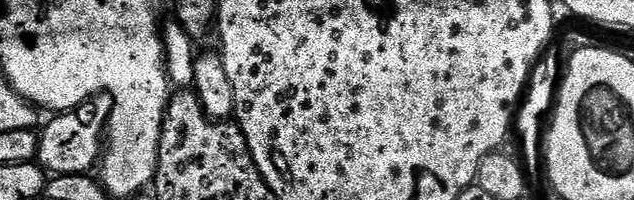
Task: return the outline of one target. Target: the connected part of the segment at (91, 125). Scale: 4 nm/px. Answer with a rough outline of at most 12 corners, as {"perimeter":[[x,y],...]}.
{"perimeter":[[96,94],[39,134],[52,175],[94,171],[115,101]]}

